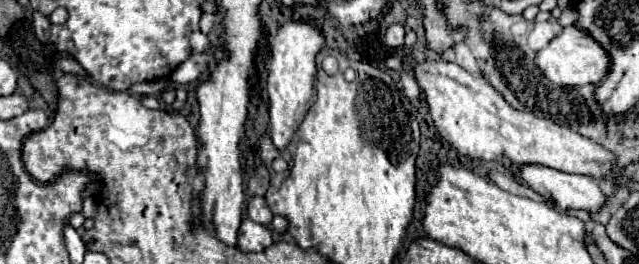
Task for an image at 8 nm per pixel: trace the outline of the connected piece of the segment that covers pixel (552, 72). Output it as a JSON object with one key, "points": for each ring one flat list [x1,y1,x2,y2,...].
{"points":[[567,26,557,38,549,42,549,46,537,52,535,62,543,74,559,86,597,84,605,80,605,74,609,74,609,54,605,54,605,50,601,50,601,44,593,42,593,38,589,38,589,34,585,34,585,30,579,26]]}

